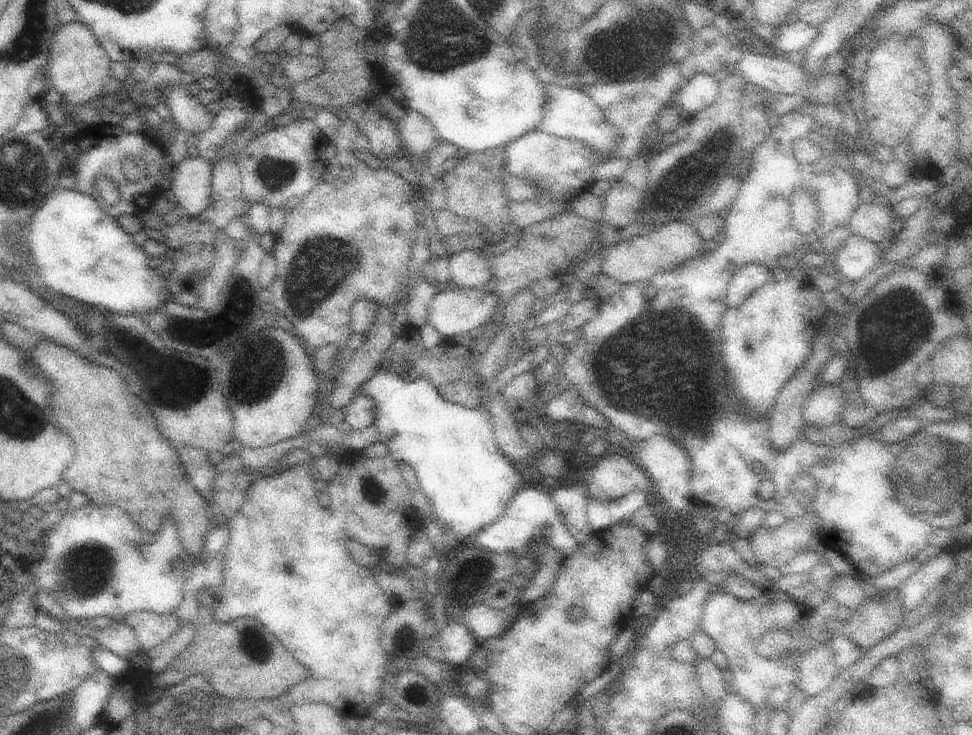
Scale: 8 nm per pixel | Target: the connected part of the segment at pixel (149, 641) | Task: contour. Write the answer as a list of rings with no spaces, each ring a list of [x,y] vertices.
[[[135,612],[123,618],[123,622],[135,632],[135,638],[139,640],[143,654],[163,644],[179,628],[177,614],[163,616],[163,614],[153,614],[153,612]]]

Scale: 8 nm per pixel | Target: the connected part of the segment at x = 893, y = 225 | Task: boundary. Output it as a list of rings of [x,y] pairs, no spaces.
[[[871,198],[853,212],[847,226],[855,236],[863,236],[873,244],[893,242],[897,238],[897,222],[891,206],[877,204]]]

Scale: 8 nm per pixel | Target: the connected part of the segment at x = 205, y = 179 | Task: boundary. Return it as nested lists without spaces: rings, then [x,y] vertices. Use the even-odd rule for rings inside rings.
[[[197,154],[183,158],[177,166],[171,166],[171,192],[177,198],[177,206],[195,218],[211,206],[211,162],[199,158]]]

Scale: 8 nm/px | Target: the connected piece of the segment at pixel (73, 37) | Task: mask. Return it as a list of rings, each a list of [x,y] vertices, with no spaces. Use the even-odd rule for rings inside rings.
[[[75,20],[73,24],[57,28],[43,78],[49,78],[53,82],[55,90],[63,96],[65,104],[71,106],[89,104],[93,100],[101,100],[101,90],[111,78],[111,68],[109,68],[111,62],[113,60],[109,60],[105,48],[101,48],[95,34],[83,22]]]

